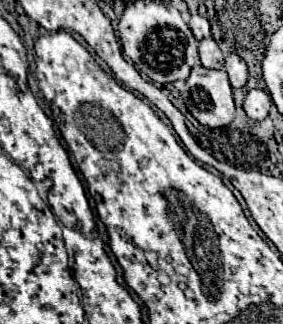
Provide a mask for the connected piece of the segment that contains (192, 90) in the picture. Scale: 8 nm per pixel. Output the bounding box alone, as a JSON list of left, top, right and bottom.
[182,66,234,128]

